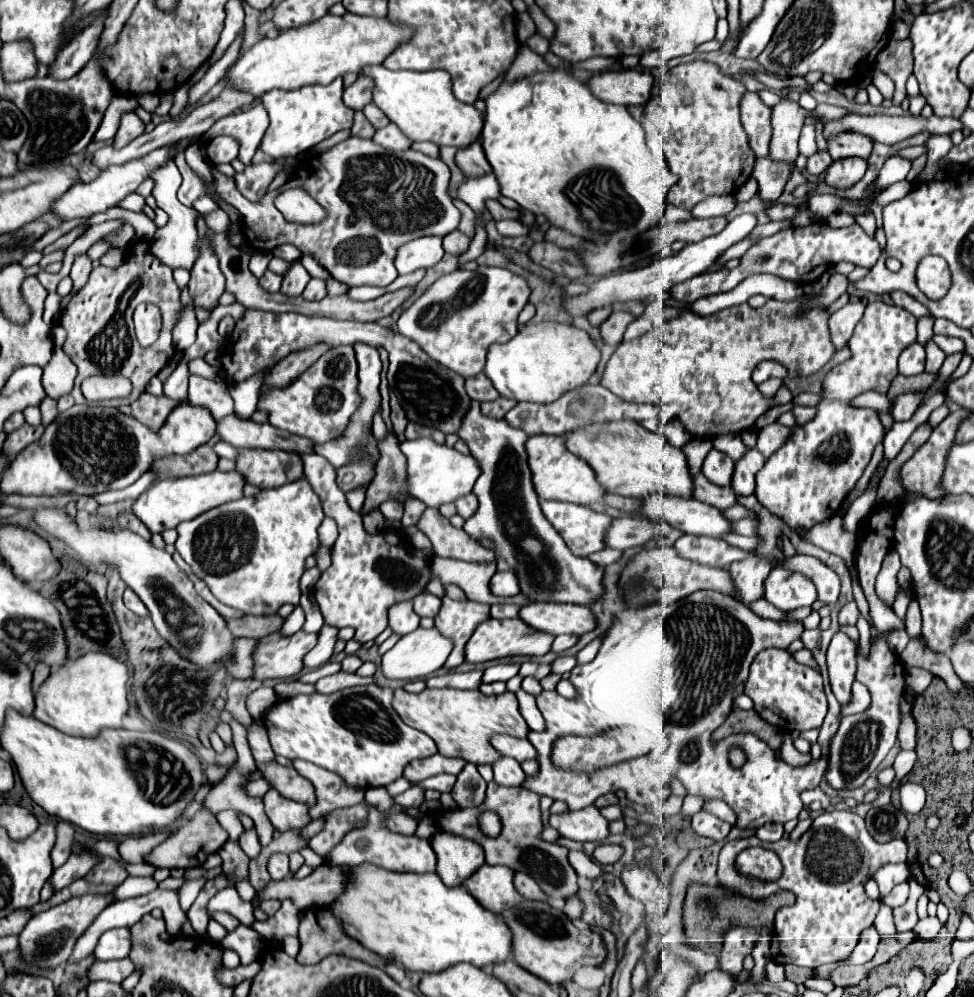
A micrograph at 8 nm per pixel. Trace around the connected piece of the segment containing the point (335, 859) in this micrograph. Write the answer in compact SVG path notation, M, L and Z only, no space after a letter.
M370 807L368 813L368 823L360 829L352 829L340 843L340 847L336 847L330 855L328 855L328 863L330 865L350 865L350 867L358 867L362 863L370 863L388 871L410 871L410 873L434 873L436 871L436 855L430 847L430 843L426 839L420 839L416 835L406 837L406 835L398 835L394 831L390 831L386 825L386 815L382 815L376 807Z

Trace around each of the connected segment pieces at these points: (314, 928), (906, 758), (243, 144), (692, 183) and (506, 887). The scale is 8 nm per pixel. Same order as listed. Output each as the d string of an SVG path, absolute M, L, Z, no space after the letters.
M332 903L330 905L324 905L324 907L312 907L308 911L302 913L302 919L300 919L300 931L298 931L298 939L300 939L300 953L296 957L298 963L306 963L306 965L312 965L312 963L318 963L322 961L324 957L336 953L336 955L346 955L346 957L352 957L352 959L360 959L368 965L376 965L376 967L382 967L386 963L386 959L382 959L380 955L376 955L374 951L366 949L360 941L352 939L350 935L344 933L344 927L340 923L340 919L334 915L334 909L332 909Z
M900 751L896 761L894 761L894 769L896 769L896 777L890 784L891 790L894 790L900 786L900 780L910 769L913 769L914 763L916 763L916 753L914 751Z
M258 103L248 111L232 113L232 115L226 115L224 119L218 119L210 127L210 131L204 135L206 137L232 135L234 139L238 139L238 143L240 143L238 159L244 165L248 165L254 157L254 151L258 149L258 143L260 143L266 127L268 127L268 113L266 113L264 105Z
M692 61L686 65L678 65L664 73L660 91L652 97L652 103L646 103L644 107L642 127L646 135L656 135L650 137L650 141L658 143L660 149L664 149L670 171L678 175L678 183L668 193L668 203L682 209L692 209L702 199L710 195L724 195L738 191L748 181L756 157L748 145L748 135L740 123L738 103L744 91L746 87L740 81L734 81L730 75L720 73L720 69L714 63L706 61Z
M484 865L472 879L466 879L466 889L474 899L484 905L488 911L502 915L508 907L516 907L516 903L522 903L524 897L516 891L514 883L514 871L502 865Z

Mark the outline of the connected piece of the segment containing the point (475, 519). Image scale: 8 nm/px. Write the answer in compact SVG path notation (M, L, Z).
M472 401L458 437L468 443L470 453L482 471L472 489L478 495L478 511L464 523L464 531L472 539L490 537L496 543L496 555L504 557L518 573L522 593L534 601L578 605L594 601L602 593L602 569L586 557L572 555L564 539L544 517L532 485L532 471L528 467L528 453L524 447L528 433L506 421L484 417L480 413L480 405Z

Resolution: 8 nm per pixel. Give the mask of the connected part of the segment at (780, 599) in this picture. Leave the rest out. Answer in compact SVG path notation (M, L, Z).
M776 567L764 583L764 599L782 611L810 607L816 601L816 587L800 573Z

